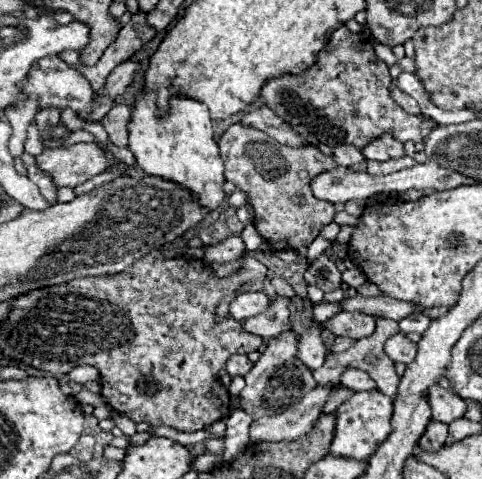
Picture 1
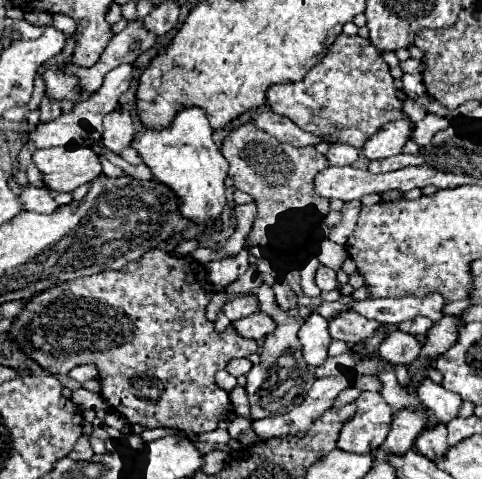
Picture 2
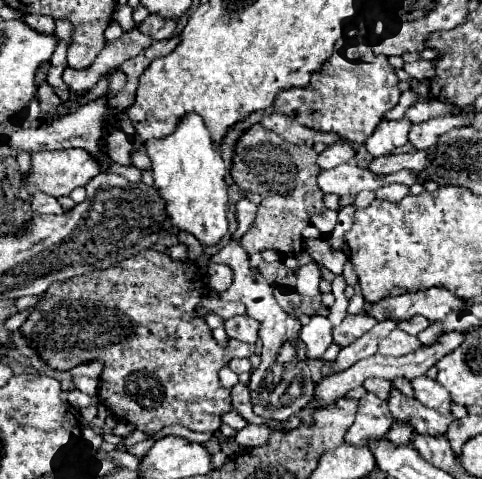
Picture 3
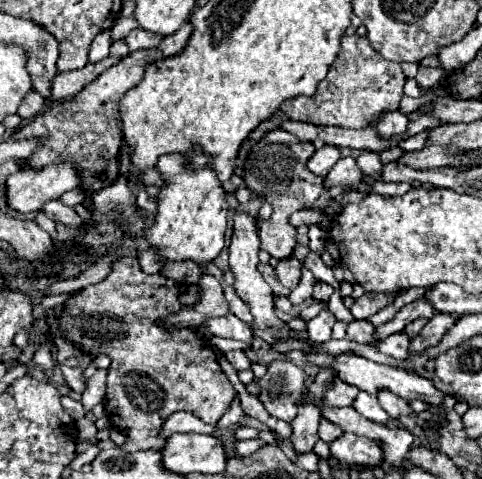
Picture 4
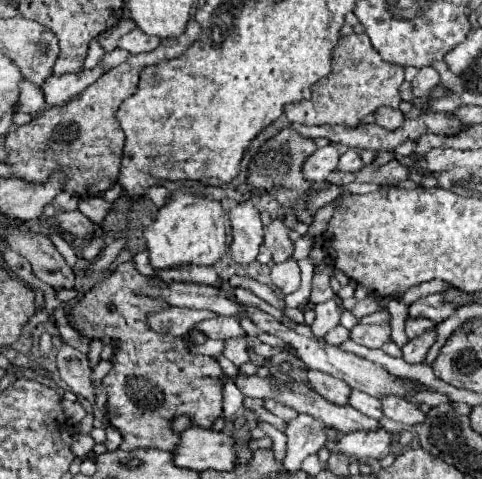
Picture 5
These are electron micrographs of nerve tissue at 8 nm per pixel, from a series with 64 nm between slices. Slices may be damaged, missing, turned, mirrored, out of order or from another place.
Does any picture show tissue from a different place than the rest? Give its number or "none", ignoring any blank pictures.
none

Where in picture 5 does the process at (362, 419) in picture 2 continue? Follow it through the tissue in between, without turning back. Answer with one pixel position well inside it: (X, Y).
(370, 406)

